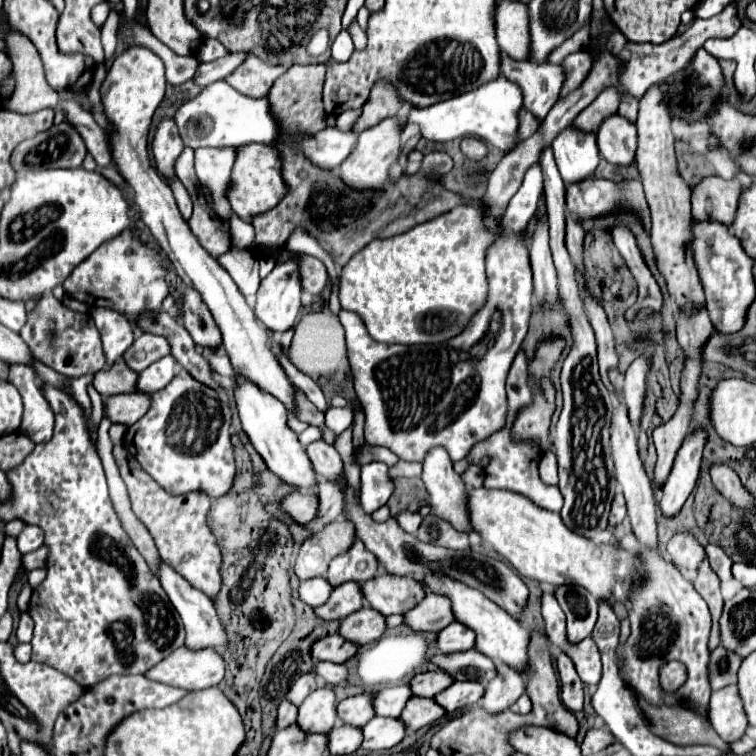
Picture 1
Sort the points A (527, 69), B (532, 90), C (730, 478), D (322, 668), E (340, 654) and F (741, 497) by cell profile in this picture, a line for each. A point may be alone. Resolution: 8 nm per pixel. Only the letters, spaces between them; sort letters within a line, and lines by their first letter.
A B
C F
D
E

